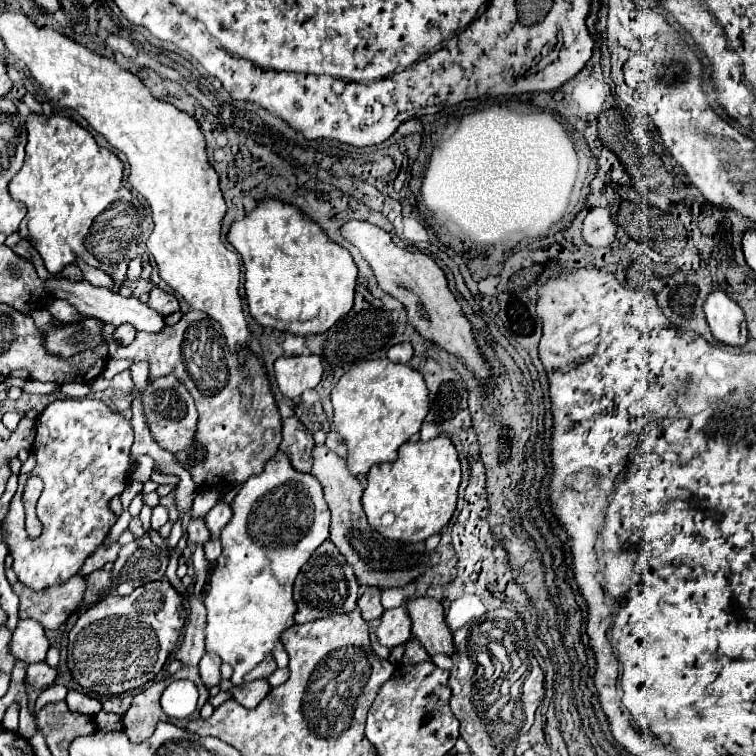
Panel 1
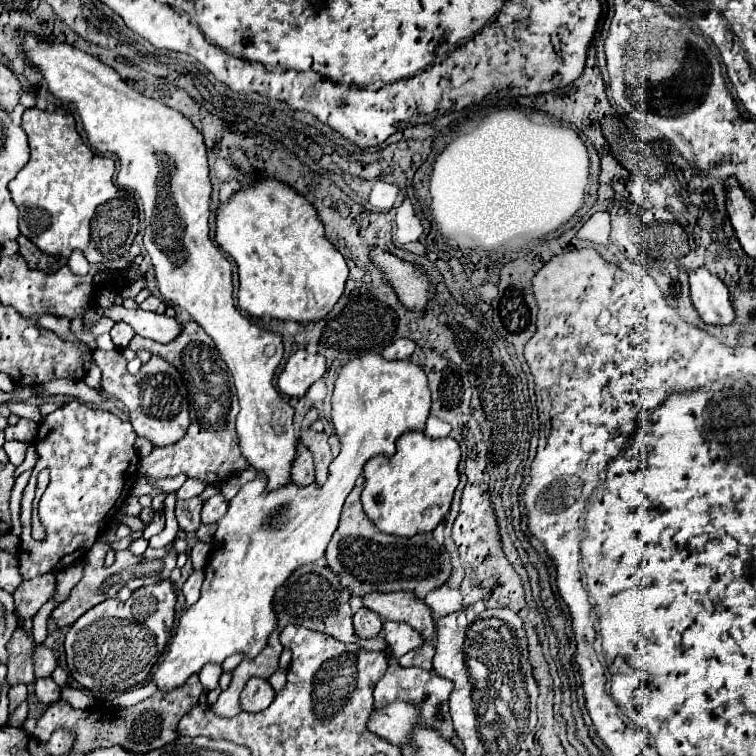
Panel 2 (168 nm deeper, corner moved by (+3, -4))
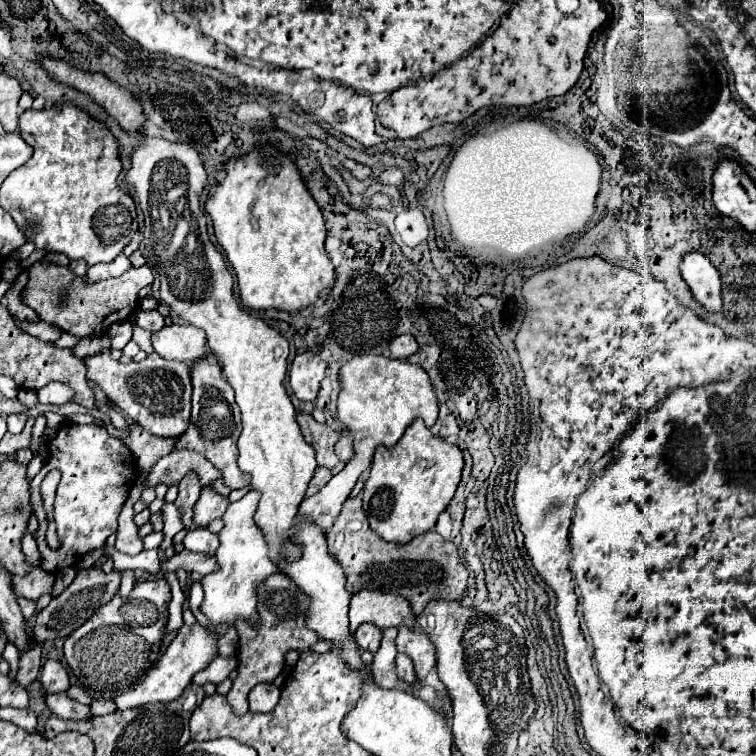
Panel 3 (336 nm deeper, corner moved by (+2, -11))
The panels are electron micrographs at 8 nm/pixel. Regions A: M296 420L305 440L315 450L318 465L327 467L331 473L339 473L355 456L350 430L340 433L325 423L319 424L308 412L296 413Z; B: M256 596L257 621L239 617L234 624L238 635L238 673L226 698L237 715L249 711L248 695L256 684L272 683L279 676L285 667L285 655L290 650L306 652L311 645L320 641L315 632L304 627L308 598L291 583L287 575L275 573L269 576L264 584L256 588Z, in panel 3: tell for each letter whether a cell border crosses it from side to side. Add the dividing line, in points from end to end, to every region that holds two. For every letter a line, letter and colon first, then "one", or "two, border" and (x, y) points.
A: two, border (340, 433), (333, 449), (336, 455), (345, 462)
B: one

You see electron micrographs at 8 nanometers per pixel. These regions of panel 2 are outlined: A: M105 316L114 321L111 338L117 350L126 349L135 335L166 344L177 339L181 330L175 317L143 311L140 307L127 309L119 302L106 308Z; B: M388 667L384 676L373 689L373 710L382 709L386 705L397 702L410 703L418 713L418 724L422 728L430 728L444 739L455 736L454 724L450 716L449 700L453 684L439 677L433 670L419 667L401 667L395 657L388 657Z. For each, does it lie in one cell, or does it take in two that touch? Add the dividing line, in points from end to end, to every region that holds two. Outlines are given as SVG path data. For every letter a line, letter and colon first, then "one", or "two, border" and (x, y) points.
A: two, border (114, 324), (118, 321), (125, 322), (136, 334)
B: one

